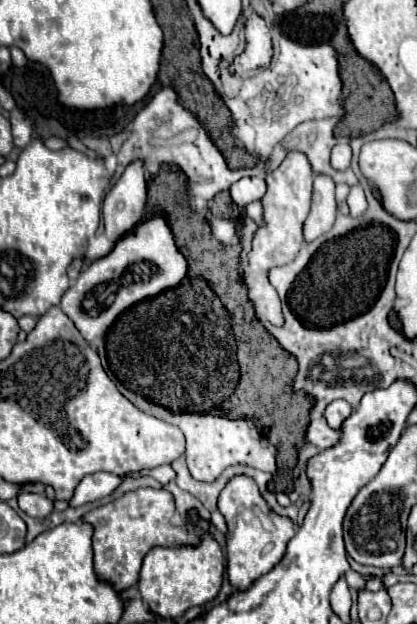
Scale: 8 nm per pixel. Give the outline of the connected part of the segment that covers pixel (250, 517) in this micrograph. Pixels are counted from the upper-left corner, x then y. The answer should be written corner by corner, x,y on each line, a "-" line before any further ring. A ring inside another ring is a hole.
237,476
225,486
225,490
219,496
219,510
229,524
227,574
229,574
229,580
235,590
245,590
253,580
267,574
273,566
277,566
277,562
281,562
281,558
285,556
285,550
287,550
287,542
295,536
295,530
293,530
293,524
289,518
275,514
267,506
267,502
261,498
255,482
247,476
-
233,516
235,516
235,526
233,526
-
267,522
275,524
275,528
267,530

